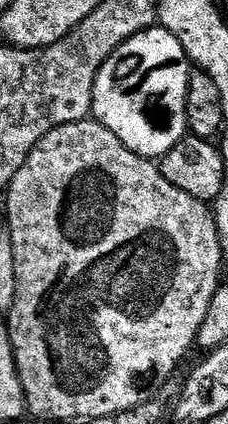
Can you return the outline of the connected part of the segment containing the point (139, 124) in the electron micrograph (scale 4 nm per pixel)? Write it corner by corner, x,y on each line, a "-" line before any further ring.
169,27
146,28
119,43
94,80
93,115
116,138
147,158
162,158
187,135
186,95
192,61

